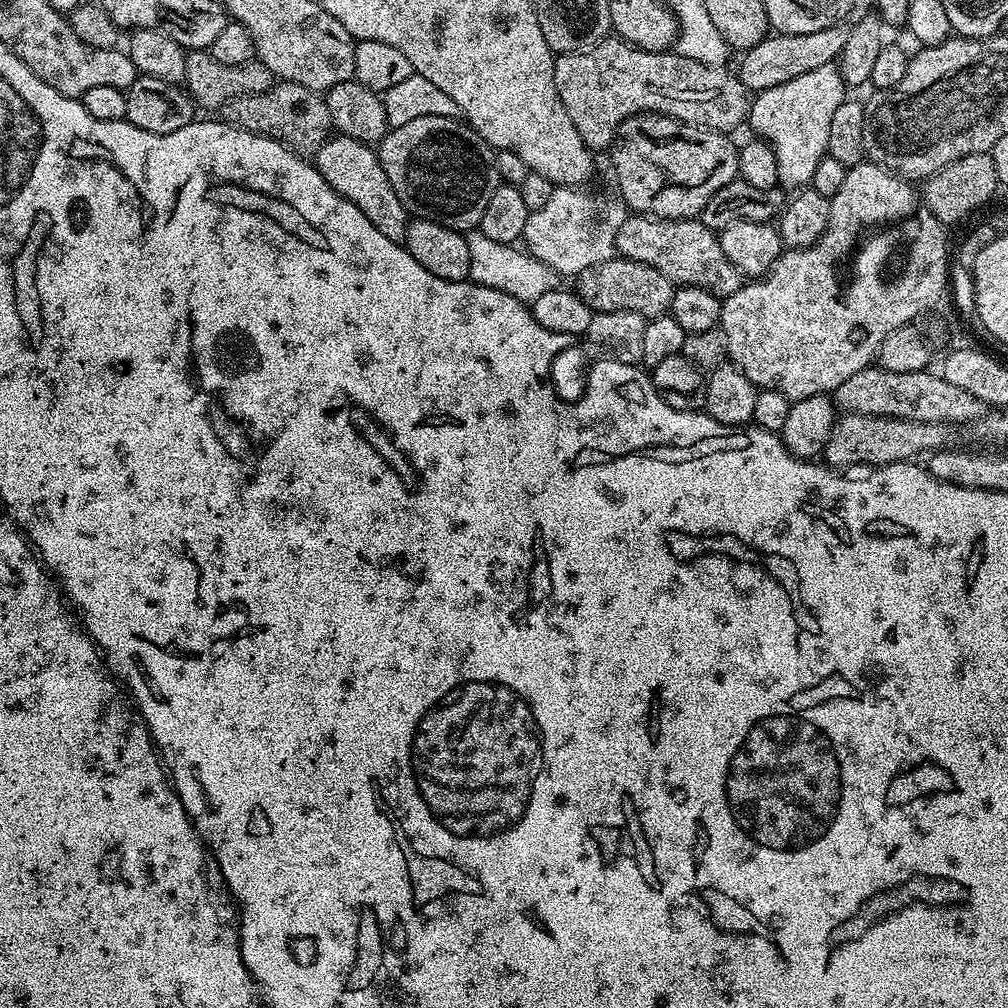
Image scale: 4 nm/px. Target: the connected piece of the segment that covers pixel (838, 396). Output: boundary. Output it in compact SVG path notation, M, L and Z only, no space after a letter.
M869 366L850 374L842 386L834 393L834 403L841 413L870 414L871 416L889 416L914 422L942 422L953 426L971 425L986 415L986 405L974 394L946 382L942 374L936 376L932 370L914 374L894 374L879 366Z

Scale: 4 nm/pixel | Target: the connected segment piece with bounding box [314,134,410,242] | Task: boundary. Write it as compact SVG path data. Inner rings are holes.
M333 134L318 149L314 157L317 170L326 178L326 182L338 195L346 197L374 226L378 226L386 238L403 241L410 223L410 213L398 202L398 194L394 194L394 186L390 186L390 178L386 178L386 170L382 170L377 149L371 144L364 144L349 136Z

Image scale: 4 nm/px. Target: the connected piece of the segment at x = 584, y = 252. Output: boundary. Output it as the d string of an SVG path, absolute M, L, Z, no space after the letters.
M584 186L553 187L546 206L542 206L542 210L529 212L522 237L523 247L530 255L546 262L546 266L550 266L564 278L575 278L582 270L586 270L586 266L598 266L598 262L606 262L617 255L618 226L622 226L624 221L626 205L615 195L612 197L603 196L600 192L588 193L586 189Z

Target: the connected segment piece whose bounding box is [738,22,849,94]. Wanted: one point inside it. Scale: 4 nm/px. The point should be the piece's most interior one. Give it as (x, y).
(779, 58)

